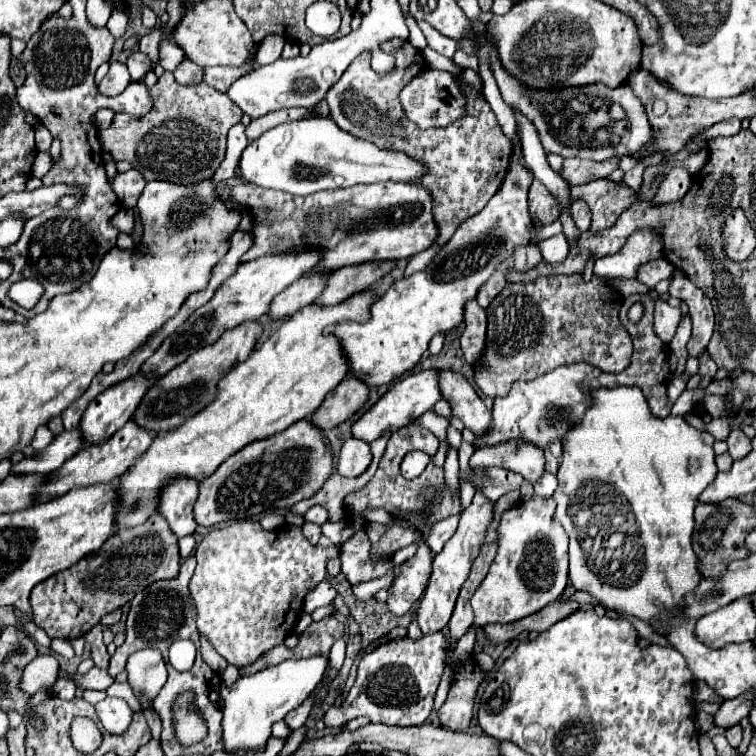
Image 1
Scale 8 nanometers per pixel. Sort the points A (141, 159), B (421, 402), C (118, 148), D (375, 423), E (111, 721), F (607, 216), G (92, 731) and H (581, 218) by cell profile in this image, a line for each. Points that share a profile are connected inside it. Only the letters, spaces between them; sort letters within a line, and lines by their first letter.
A C
B D
E
F
G
H

